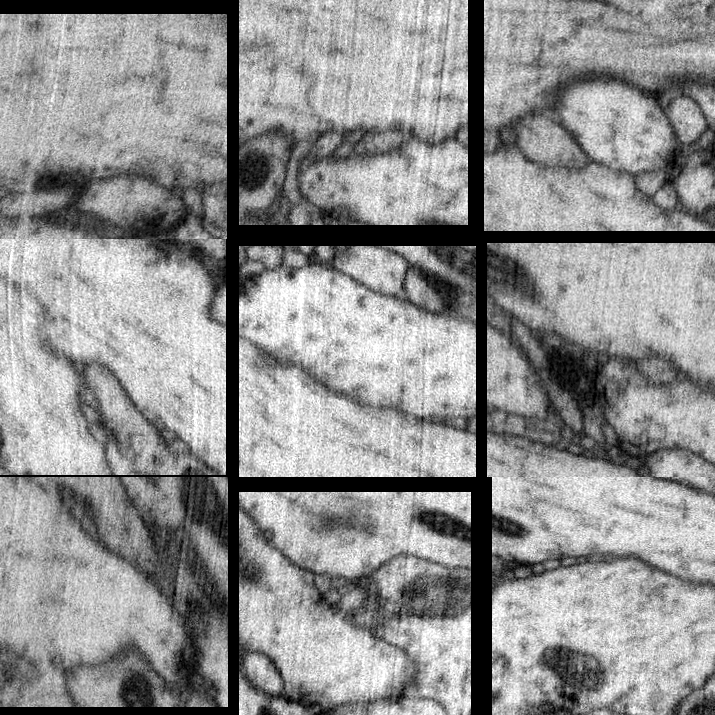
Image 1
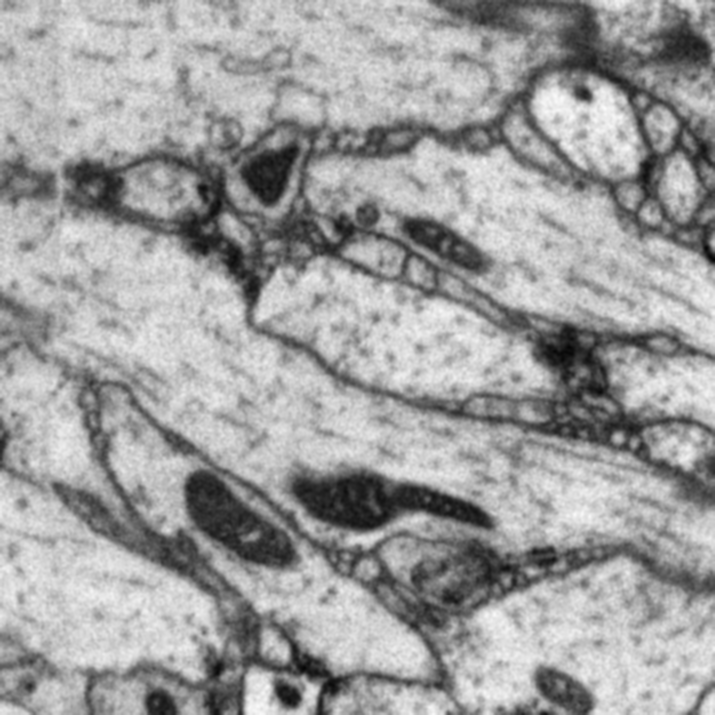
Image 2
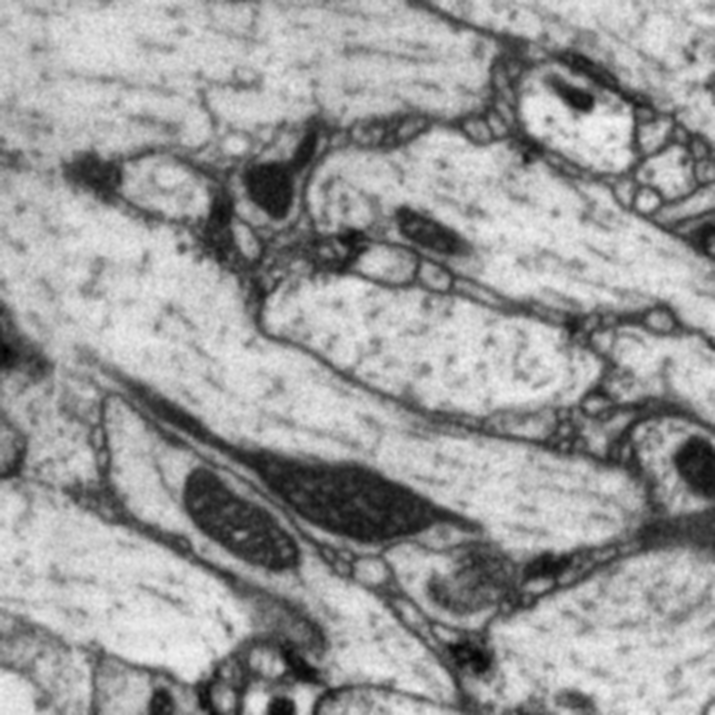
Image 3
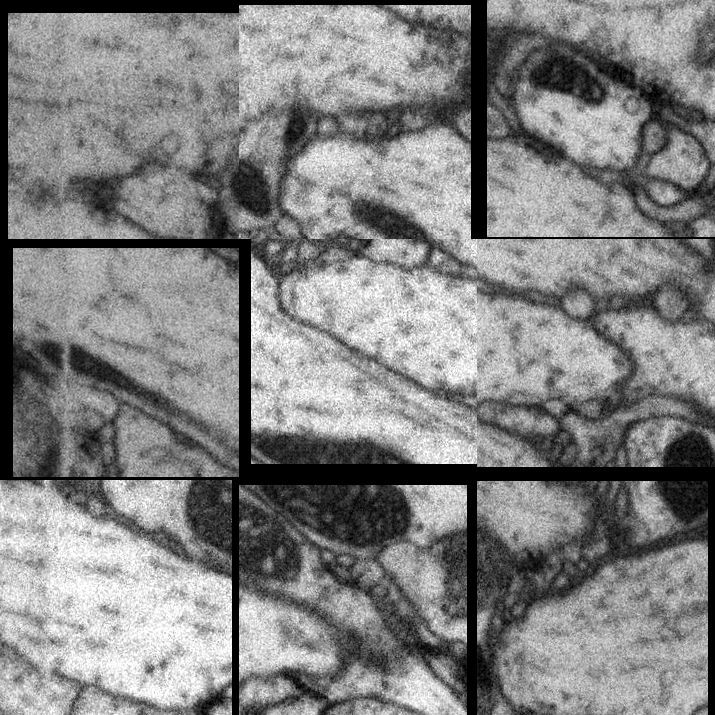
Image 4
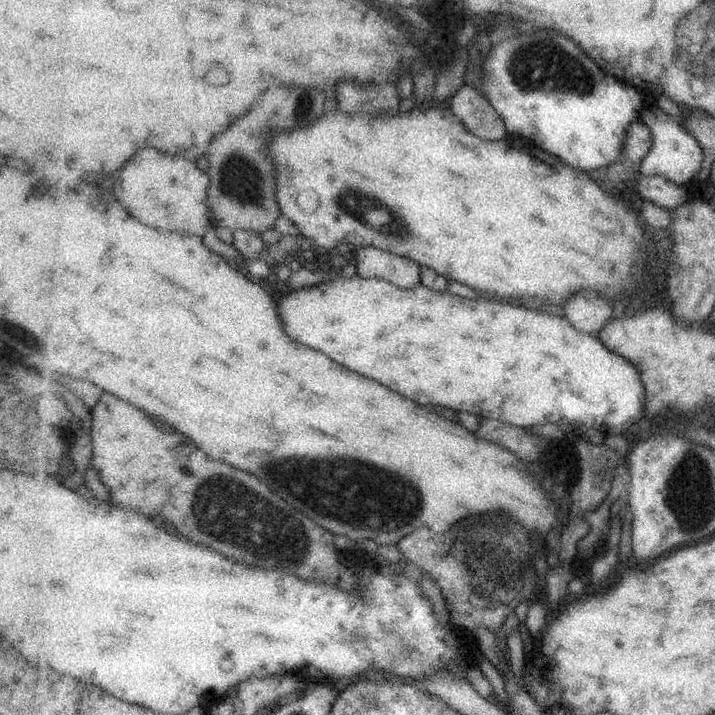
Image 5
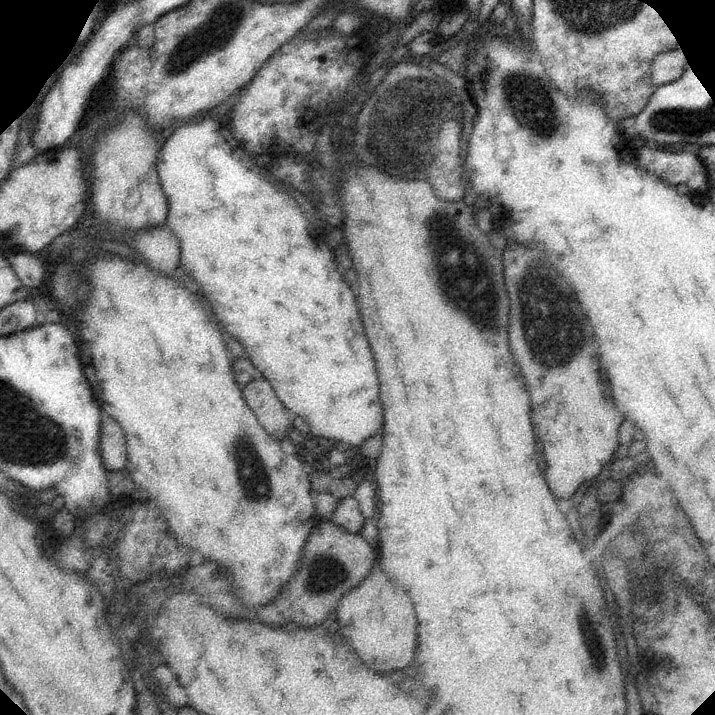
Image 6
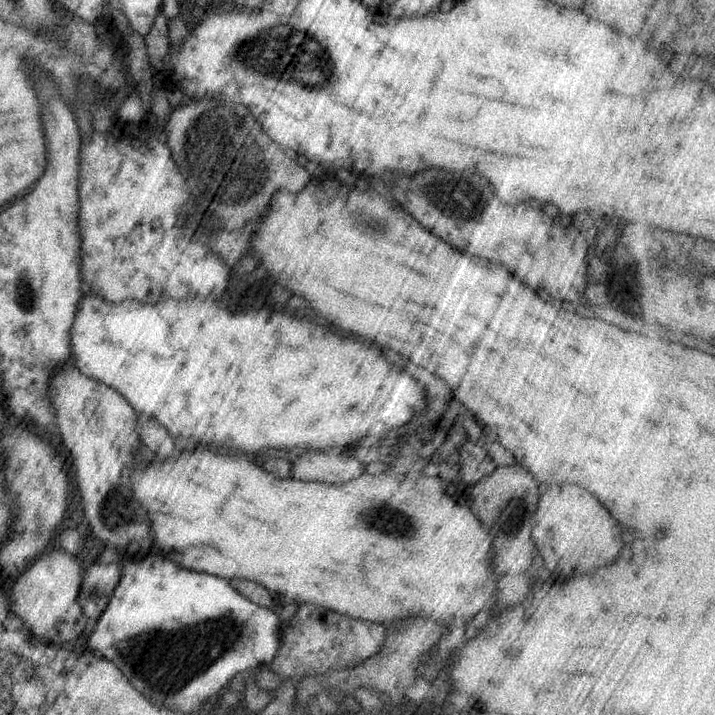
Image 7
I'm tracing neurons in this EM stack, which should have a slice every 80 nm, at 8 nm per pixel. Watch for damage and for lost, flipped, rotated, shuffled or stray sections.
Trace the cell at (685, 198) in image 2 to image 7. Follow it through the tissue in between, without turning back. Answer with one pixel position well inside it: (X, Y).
(46, 594)

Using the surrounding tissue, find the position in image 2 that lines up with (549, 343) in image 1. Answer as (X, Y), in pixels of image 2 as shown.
(535, 330)

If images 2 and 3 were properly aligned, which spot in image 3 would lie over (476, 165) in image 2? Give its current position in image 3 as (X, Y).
(482, 164)

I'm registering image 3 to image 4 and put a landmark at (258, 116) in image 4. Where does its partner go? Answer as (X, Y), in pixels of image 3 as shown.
(278, 116)

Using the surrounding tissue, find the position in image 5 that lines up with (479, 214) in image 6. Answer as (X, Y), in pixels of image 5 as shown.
(378, 542)

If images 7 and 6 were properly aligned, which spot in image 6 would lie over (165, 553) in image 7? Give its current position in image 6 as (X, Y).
(89, 352)

